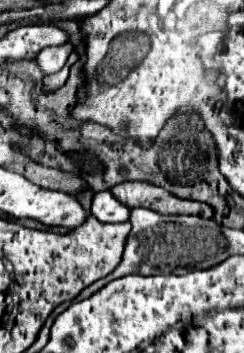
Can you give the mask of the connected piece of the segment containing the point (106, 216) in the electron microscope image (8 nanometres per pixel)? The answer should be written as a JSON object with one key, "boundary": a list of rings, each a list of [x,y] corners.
{"boundary":[[[110,190],[94,194],[90,210],[100,222],[126,222],[130,218],[130,208],[118,202]]]}

